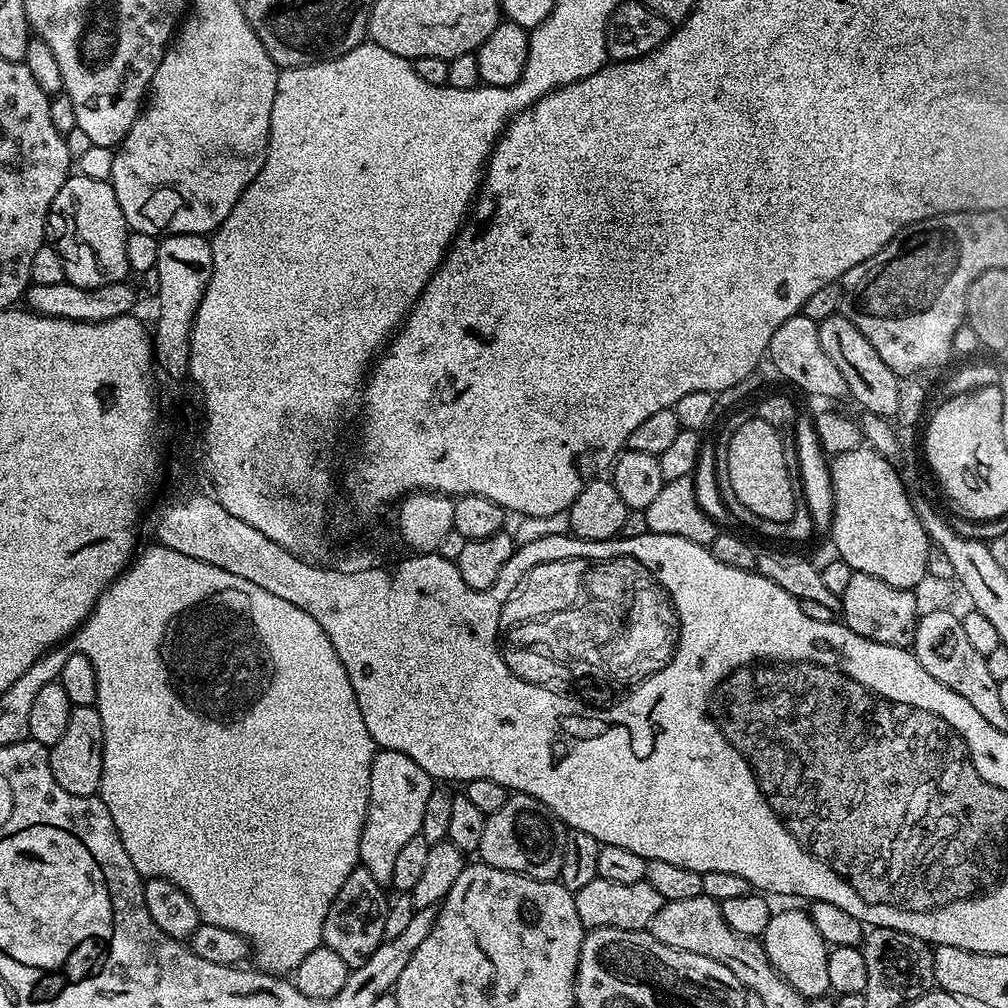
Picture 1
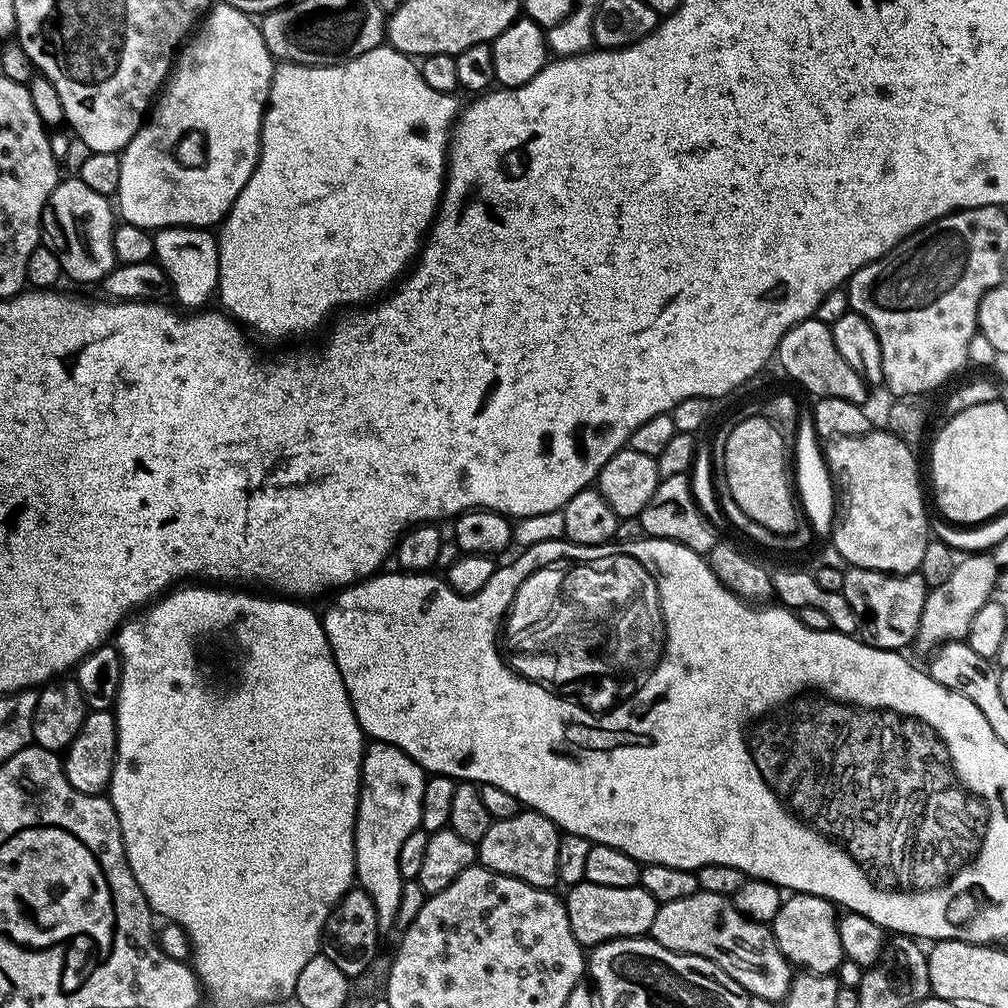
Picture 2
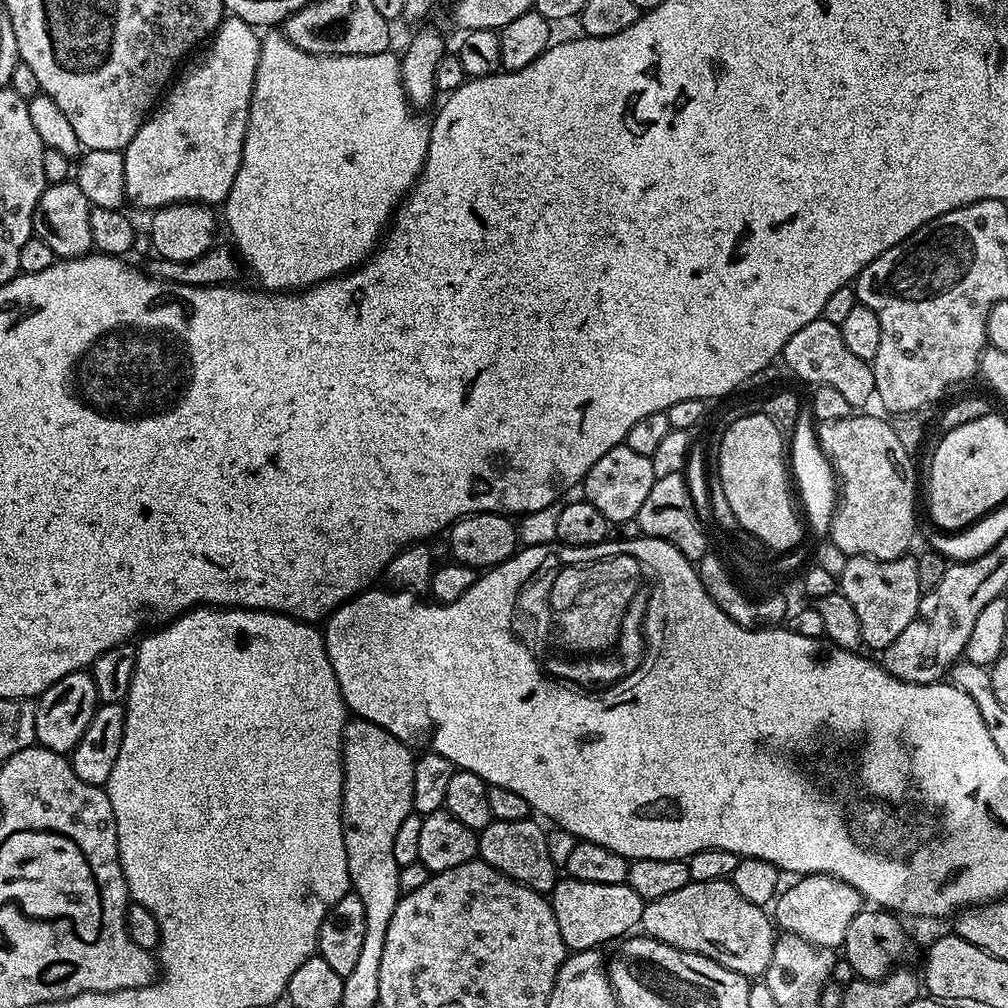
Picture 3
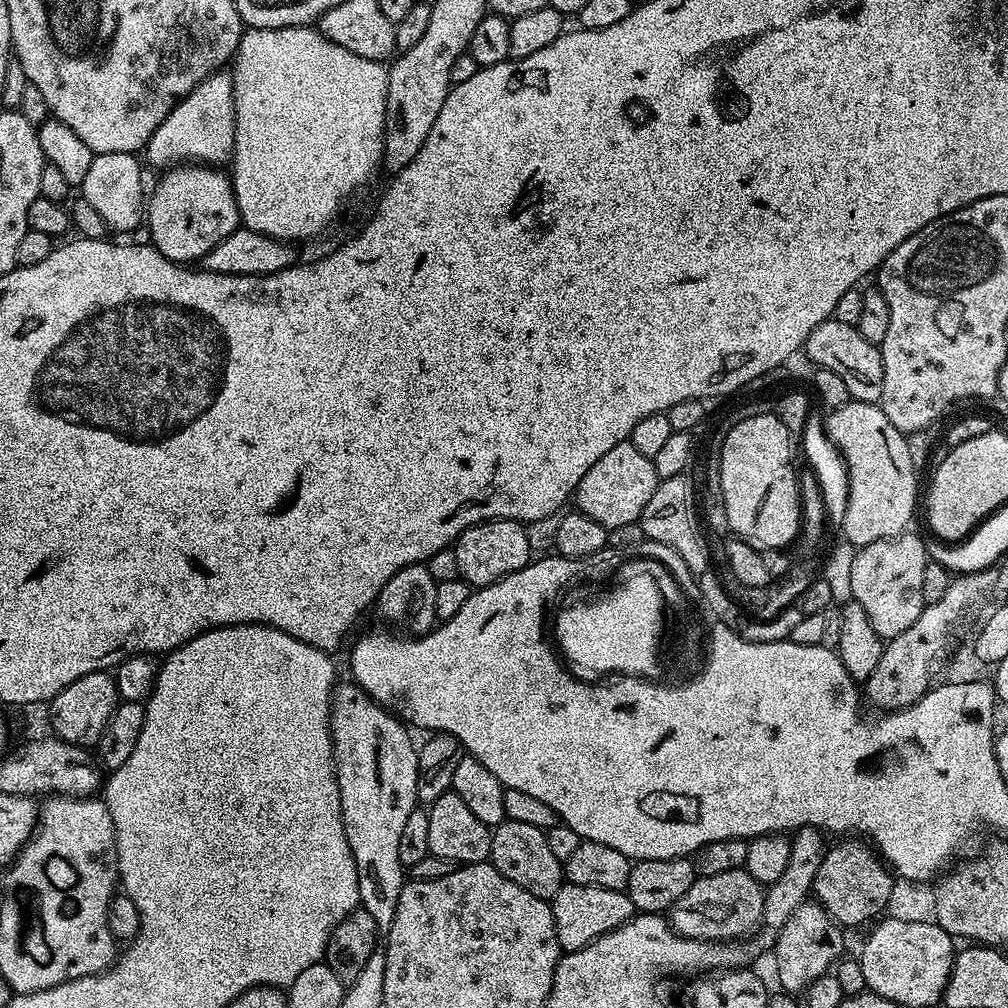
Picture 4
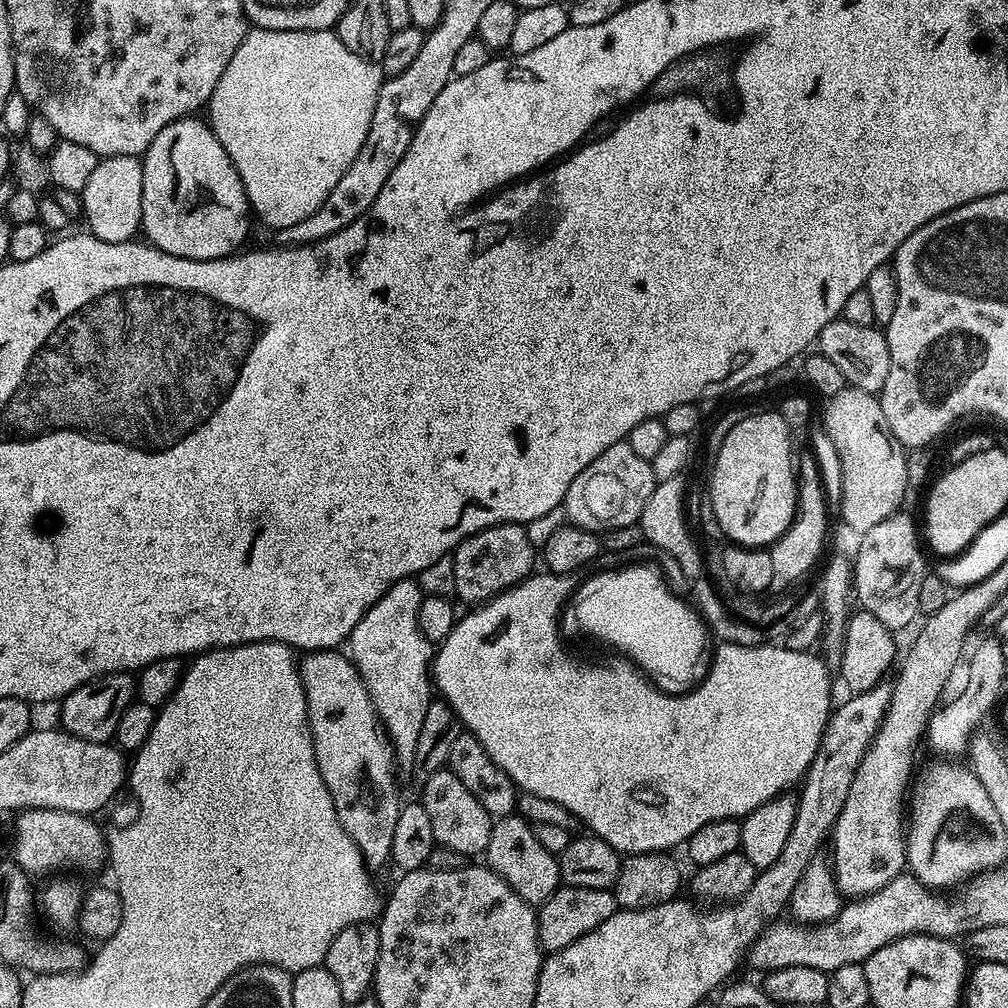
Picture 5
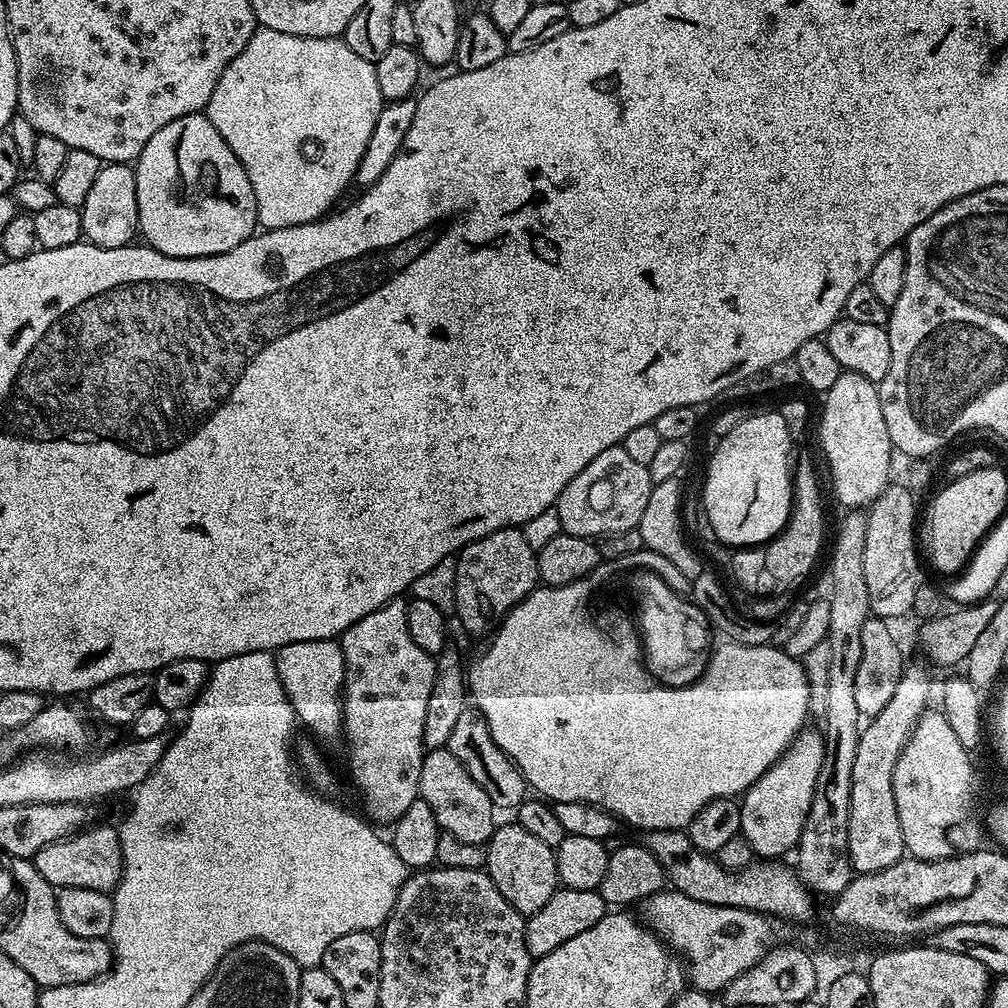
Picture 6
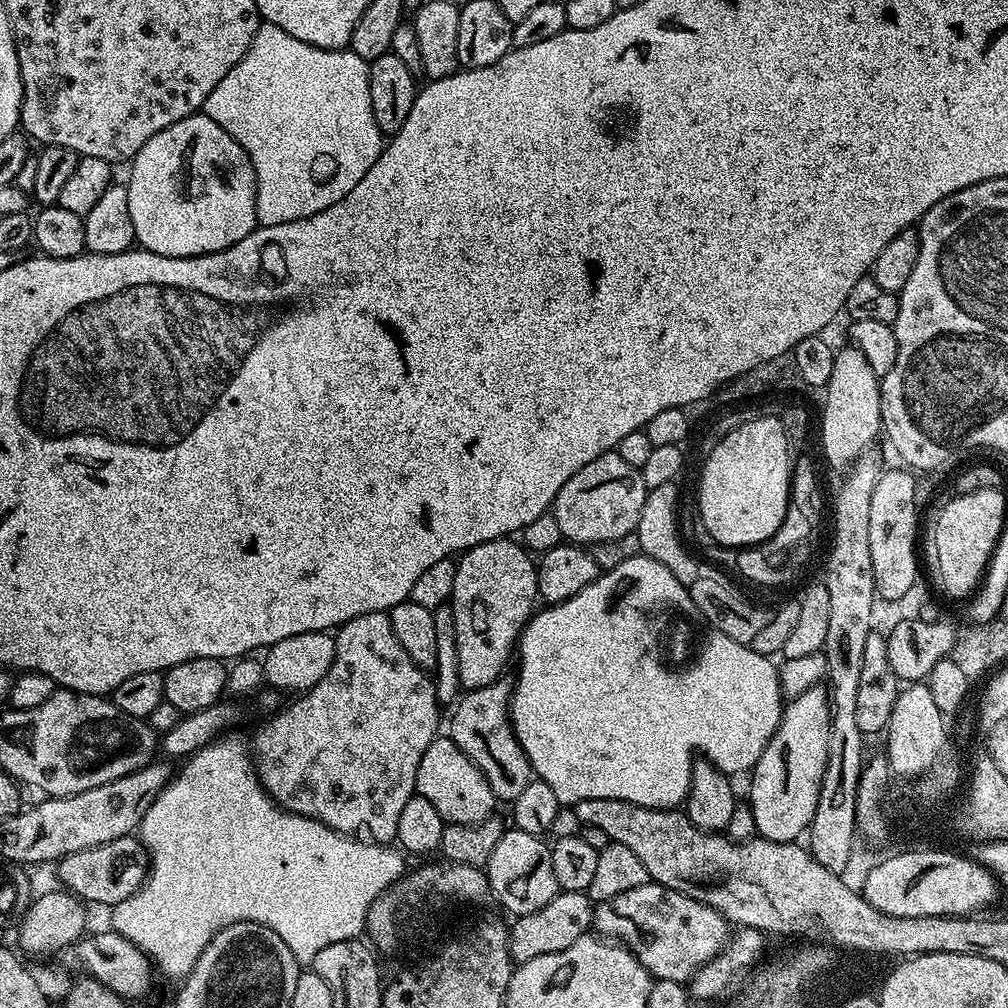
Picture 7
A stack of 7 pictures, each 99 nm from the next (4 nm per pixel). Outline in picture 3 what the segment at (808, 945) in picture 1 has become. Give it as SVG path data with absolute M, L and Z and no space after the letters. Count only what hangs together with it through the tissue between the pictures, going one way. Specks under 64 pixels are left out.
M801 876L776 897L774 924L781 933L797 936L819 948L840 950L844 947L850 924L862 911L866 901L854 886L843 884L832 876Z

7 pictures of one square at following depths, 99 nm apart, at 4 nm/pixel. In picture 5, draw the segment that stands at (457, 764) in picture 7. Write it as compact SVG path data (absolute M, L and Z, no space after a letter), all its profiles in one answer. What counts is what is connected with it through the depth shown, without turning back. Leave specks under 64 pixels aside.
M441 770L427 777L423 784L424 793L418 796L418 800L424 805L430 826L434 826L437 845L454 850L466 858L476 858L479 852L480 855L487 853L494 818L486 810L486 806L482 806L482 802L478 802L478 798L474 798L474 794L466 790L466 786L462 786L462 778L458 778L450 770Z

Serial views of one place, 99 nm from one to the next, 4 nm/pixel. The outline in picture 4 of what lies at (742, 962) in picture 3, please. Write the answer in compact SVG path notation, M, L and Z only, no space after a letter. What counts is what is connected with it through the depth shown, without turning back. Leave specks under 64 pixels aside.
M745 867L725 870L722 874L697 876L690 890L686 890L686 894L682 894L682 898L678 898L678 902L670 909L671 926L678 935L695 940L739 941L760 927L764 918L764 893L765 889Z

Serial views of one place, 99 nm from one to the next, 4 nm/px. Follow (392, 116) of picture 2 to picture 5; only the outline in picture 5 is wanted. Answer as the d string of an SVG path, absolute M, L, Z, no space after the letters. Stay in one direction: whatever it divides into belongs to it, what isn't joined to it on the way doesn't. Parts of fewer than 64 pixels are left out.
M249 27L242 46L234 50L234 58L230 58L230 66L226 66L226 74L222 74L222 78L218 78L218 86L214 86L214 94L208 99L206 105L206 113L208 112L206 120L213 134L218 138L218 142L222 142L226 154L230 154L230 162L234 162L242 178L248 206L254 213L255 219L257 216L262 223L269 224L272 230L279 230L286 226L294 226L294 222L302 222L302 218L310 218L310 214L314 214L314 210L318 210L318 206L326 202L330 190L338 186L338 178L342 178L342 174L350 170L350 162L358 158L358 150L362 142L366 142L366 134L370 130L370 118L374 118L374 106L378 102L380 86L385 79L384 71L380 69L377 61L362 58L354 54L354 50L346 50L346 46L336 37L335 31L286 30L275 32L269 28Z

